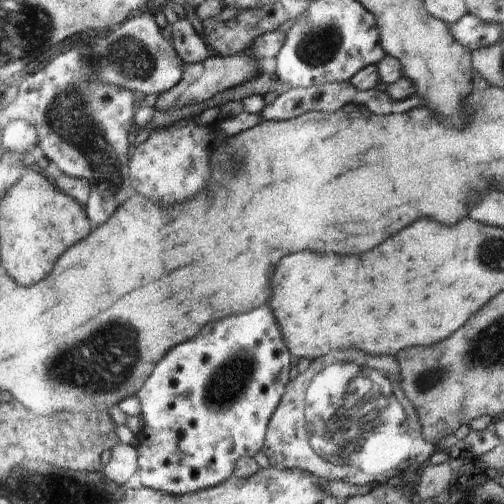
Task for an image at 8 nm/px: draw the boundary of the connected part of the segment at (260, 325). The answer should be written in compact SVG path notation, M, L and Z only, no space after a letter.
M264 306L256 308L256 312L212 322L200 332L200 336L196 336L196 340L172 348L172 352L164 356L164 364L160 364L156 372L152 371L152 380L144 383L136 394L142 408L141 417L145 420L136 446L142 487L173 495L203 491L223 483L232 475L236 461L240 456L246 457L248 448L254 448L254 454L263 448L266 426L290 378L291 352L288 352L286 343L276 316Z

